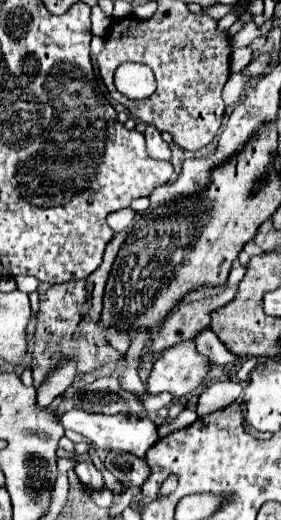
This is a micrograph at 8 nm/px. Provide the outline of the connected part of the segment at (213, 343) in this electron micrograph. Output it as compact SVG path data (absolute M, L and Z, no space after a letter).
M203 329L199 335L197 335L197 349L199 353L207 355L213 363L217 365L233 365L237 357L233 357L233 353L229 353L229 349L225 349L225 345L215 337L213 331L209 329Z

